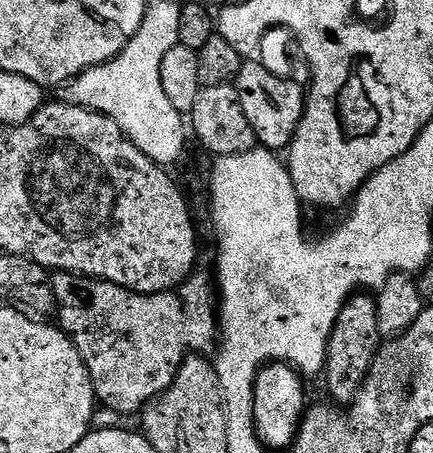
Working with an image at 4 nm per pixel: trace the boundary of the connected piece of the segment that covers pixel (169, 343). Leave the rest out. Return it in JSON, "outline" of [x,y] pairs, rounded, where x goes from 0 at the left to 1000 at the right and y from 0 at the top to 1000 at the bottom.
{"outline":[[[455,594],[434,609],[434,618],[397,642],[376,642],[363,651],[321,651],[307,642],[296,642],[286,634],[263,629],[242,616],[210,616],[196,607],[173,607],[171,603],[152,603],[150,598],[132,598],[120,607],[120,636],[125,638],[125,656],[134,680],[134,720],[166,746],[166,757],[180,770],[180,779],[189,788],[189,797],[199,797],[199,815],[208,823],[212,845],[222,854],[224,883],[247,905],[268,907],[282,918],[303,921],[305,914],[330,909],[333,901],[351,887],[353,881],[376,868],[383,859],[393,859],[393,850],[402,841],[402,832],[411,823],[411,815],[446,779],[480,779],[490,764],[503,757],[503,642],[494,631],[494,616],[487,605],[480,607],[469,594]]]}

